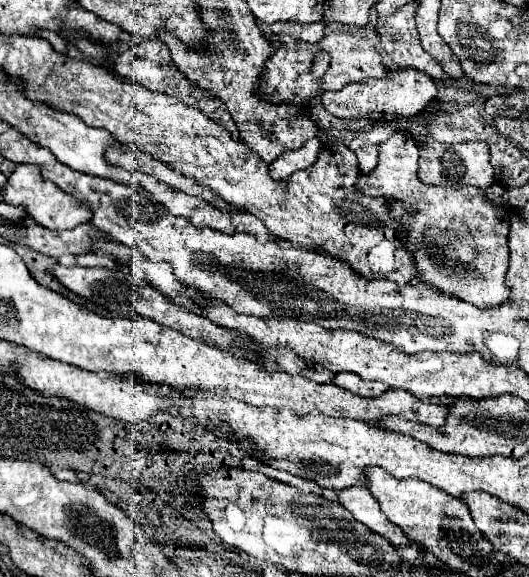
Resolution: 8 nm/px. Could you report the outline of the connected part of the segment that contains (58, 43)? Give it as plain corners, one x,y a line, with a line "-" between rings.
39,32
39,36
37,38
47,38
47,42
59,52
59,54
67,54
67,42
59,36
59,34
55,34
55,32

